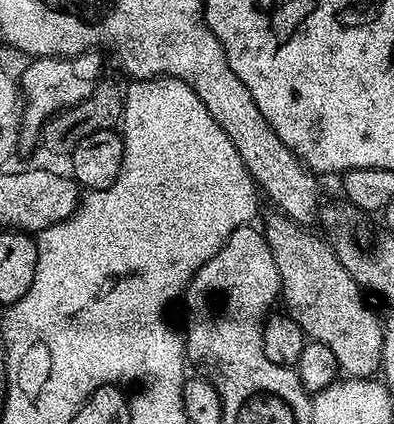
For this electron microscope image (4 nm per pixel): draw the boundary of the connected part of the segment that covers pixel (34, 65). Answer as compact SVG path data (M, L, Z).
M96 50L84 51L76 57L58 57L43 55L28 60L25 76L20 76L19 87L23 92L23 122L19 136L19 147L23 152L38 146L41 128L51 116L68 107L79 105L98 85L101 75L101 59Z

